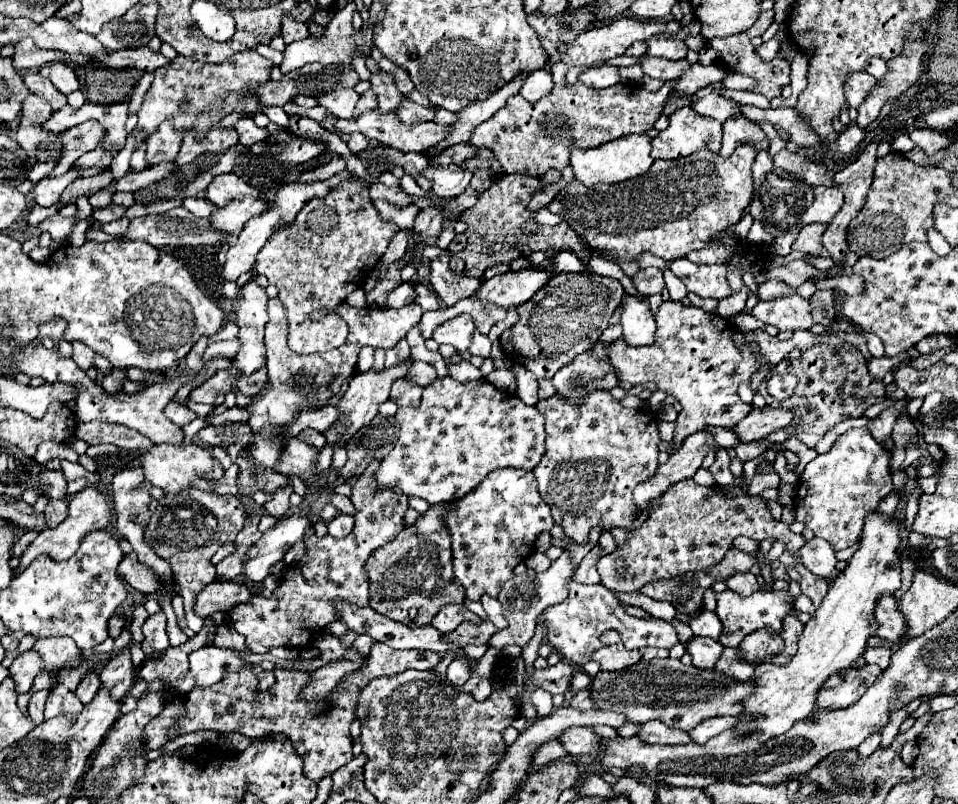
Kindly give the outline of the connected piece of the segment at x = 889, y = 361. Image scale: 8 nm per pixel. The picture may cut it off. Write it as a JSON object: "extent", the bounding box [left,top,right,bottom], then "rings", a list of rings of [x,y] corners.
{"extent":[868,351,909,379],"rings":[[[907,351],[897,355],[897,357],[882,357],[882,358],[871,358],[868,362],[868,369],[872,376],[875,378],[882,379],[884,375],[893,367],[901,365],[903,359],[909,359]]]}

